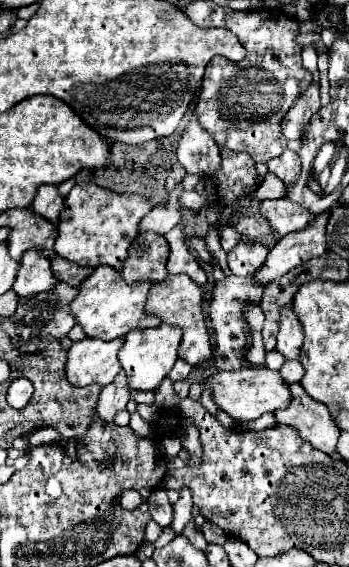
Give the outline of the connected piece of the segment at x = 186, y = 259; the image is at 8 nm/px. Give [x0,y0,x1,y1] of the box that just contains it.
[166,220,208,286]

